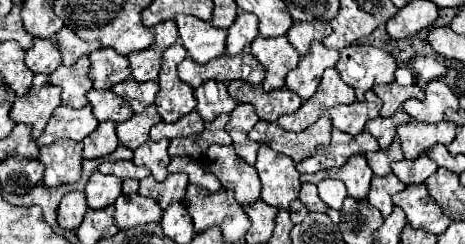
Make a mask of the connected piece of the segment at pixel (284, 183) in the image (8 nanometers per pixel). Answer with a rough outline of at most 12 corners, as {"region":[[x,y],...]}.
{"region":[[263,144],[255,168],[263,202],[289,208],[299,172],[289,156]]}

